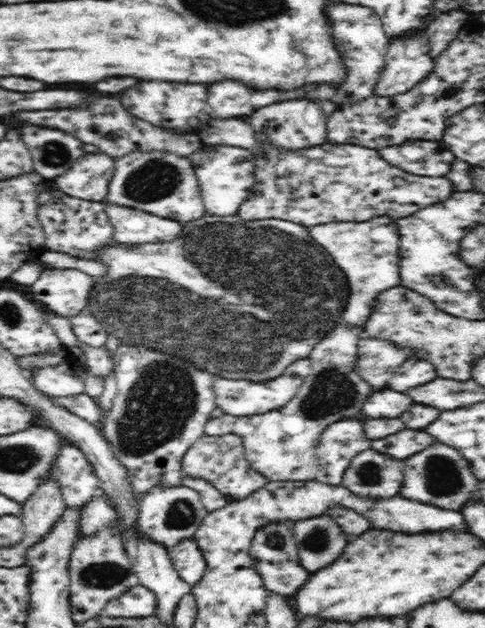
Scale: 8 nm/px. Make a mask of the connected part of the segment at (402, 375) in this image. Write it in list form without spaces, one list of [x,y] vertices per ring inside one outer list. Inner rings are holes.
[[[415,357],[409,358],[403,366],[391,377],[382,389],[392,389],[393,391],[409,391],[413,387],[419,387],[439,378],[435,372],[435,366],[430,361],[423,361]]]

